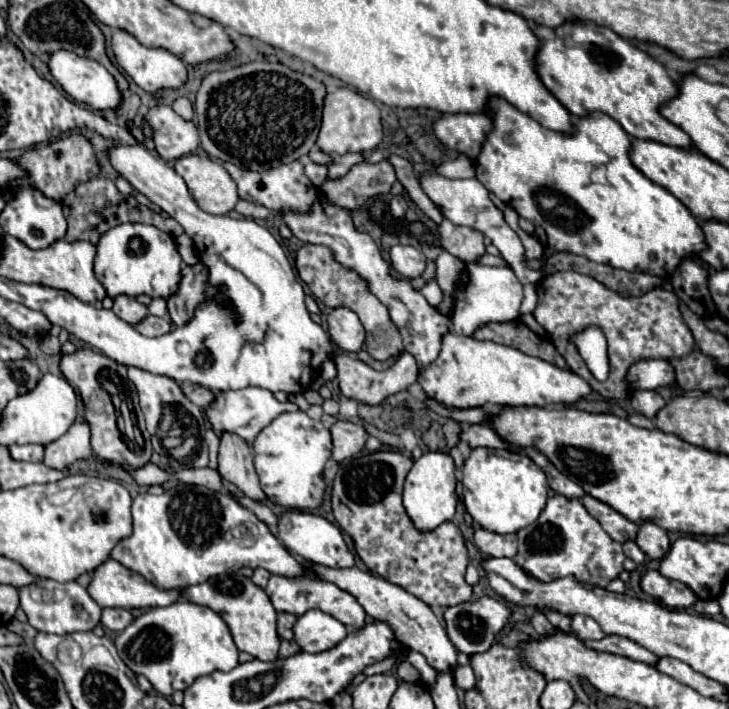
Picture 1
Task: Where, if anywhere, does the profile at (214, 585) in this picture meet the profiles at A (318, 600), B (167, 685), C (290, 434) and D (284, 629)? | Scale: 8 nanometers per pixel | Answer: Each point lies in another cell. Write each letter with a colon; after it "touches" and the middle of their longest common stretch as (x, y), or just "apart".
A: touches (270, 601)
B: touches (218, 615)
C: apart
D: touches (276, 627)

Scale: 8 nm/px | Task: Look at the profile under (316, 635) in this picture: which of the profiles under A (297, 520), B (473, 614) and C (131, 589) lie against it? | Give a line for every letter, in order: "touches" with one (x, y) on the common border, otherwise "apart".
A: apart
B: apart
C: apart

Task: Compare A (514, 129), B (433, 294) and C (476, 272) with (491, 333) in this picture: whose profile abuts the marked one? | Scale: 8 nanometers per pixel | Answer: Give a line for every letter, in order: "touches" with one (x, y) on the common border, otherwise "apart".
A: apart
B: apart
C: touches (495, 321)

